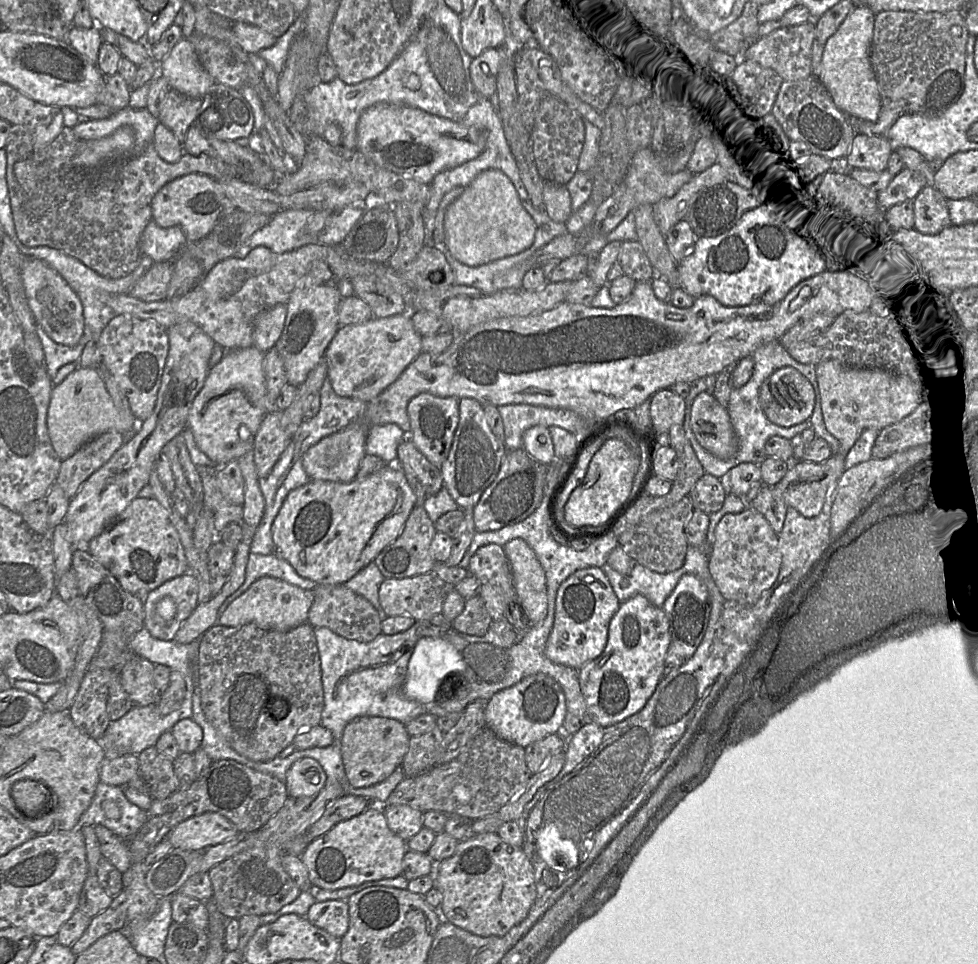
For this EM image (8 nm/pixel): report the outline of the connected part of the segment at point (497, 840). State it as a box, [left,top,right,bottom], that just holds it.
[434,833,536,936]

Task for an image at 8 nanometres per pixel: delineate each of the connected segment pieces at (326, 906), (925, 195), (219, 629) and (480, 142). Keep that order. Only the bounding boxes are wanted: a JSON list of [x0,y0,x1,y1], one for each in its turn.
[[306,900,349,939],[913,186,951,234],[196,622,324,762],[356,104,486,184]]

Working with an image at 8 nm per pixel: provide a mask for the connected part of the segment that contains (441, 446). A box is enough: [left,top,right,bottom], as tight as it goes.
[407,393,459,470]

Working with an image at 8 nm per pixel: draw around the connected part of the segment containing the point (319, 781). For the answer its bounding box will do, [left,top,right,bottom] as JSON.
[285,758,327,798]

